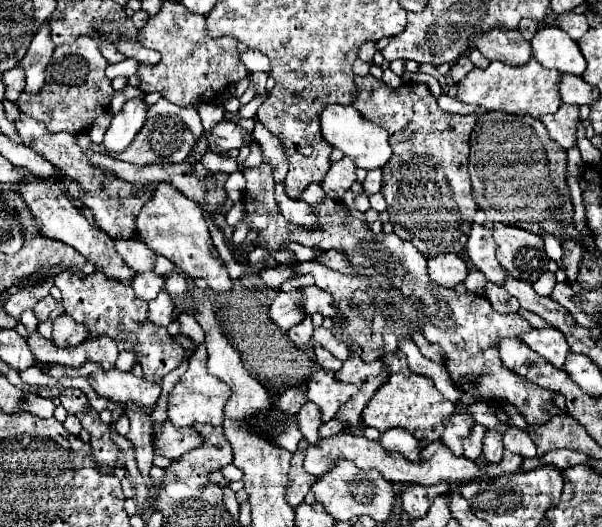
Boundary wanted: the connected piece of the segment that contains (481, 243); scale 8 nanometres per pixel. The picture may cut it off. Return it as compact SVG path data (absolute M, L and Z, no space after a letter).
M472 225L472 231L468 235L468 243L466 243L466 253L470 257L470 263L482 271L486 275L486 279L490 279L492 283L502 283L506 277L506 271L500 267L500 263L496 261L494 255L494 239L490 229L482 227L482 225Z

